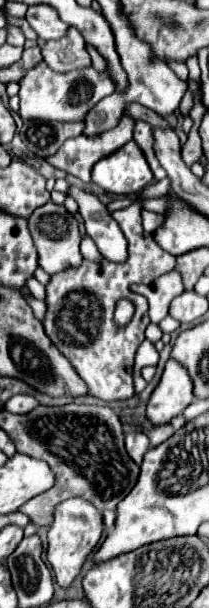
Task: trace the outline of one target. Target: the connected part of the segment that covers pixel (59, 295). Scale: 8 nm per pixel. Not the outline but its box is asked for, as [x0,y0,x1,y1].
[43,180,175,400]

